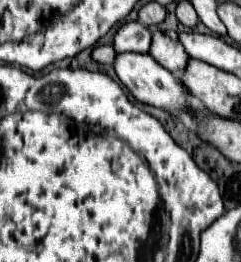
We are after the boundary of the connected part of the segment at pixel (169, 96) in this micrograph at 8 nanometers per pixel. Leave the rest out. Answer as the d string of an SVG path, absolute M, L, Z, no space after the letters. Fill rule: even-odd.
M119 53L115 57L115 73L117 77L121 79L121 83L133 93L133 97L141 103L149 103L149 105L155 105L155 107L163 107L167 109L169 113L173 111L181 111L181 113L187 113L189 105L185 101L185 87L181 87L179 79L175 79L167 69L163 69L149 53Z

